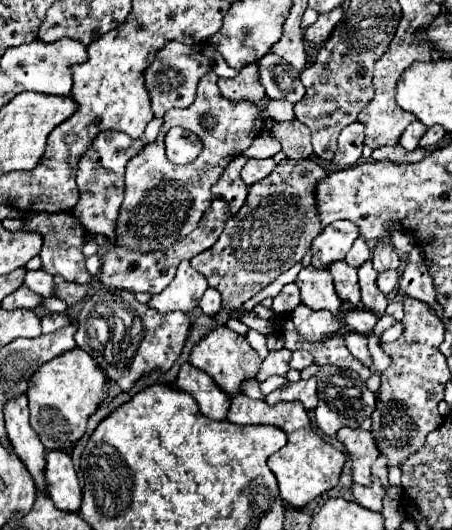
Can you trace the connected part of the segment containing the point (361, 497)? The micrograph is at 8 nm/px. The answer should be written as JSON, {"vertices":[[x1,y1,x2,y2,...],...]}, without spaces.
{"vertices":[[373,478,373,482,369,486,361,486,361,484,353,484,351,488,353,496,355,496,355,502,369,508,369,510,375,510,375,512,381,512,381,500,383,500,383,486,379,482,379,478]]}

